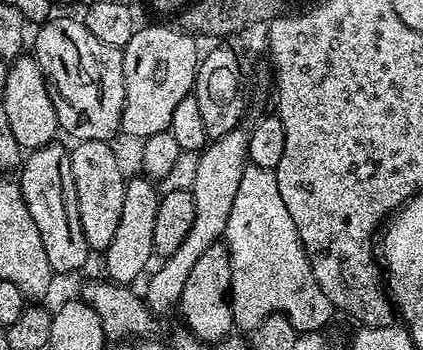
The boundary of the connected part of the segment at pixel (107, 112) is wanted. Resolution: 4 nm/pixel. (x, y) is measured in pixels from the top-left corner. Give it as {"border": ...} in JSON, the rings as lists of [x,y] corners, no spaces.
{"border":[[[56,18],[39,24],[34,58],[46,77],[50,101],[54,101],[54,113],[60,122],[59,130],[73,135],[76,141],[108,141],[120,131],[126,101],[123,50],[98,41],[79,18]]]}

